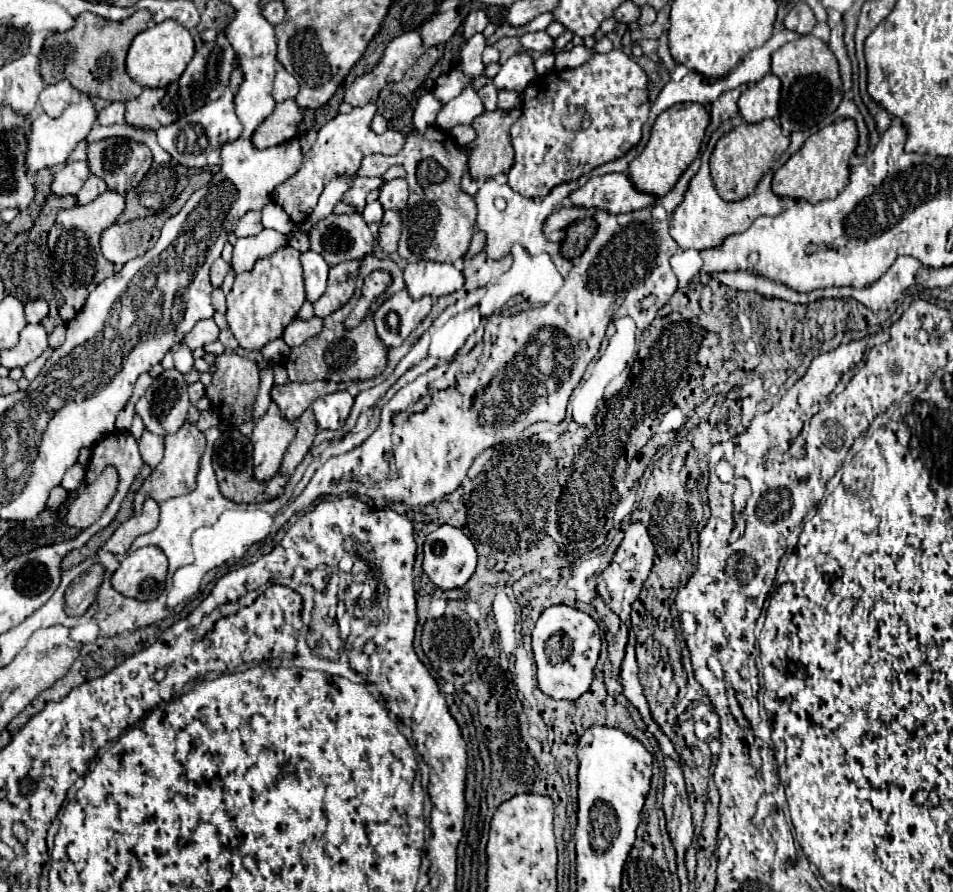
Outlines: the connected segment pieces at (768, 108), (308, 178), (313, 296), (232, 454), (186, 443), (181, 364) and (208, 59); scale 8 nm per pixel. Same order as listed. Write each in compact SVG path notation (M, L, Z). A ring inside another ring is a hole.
M766 74L740 96L738 108L746 122L760 122L764 118L778 116L780 80L774 74Z
M368 104L362 108L354 108L350 114L338 114L330 122L326 122L318 130L318 140L314 142L314 146L306 152L302 168L292 178L288 178L284 184L280 184L274 190L274 202L284 208L284 212L292 218L294 224L306 222L306 218L314 210L314 206L316 206L320 194L324 190L324 184L338 174L354 176L352 188L343 196L341 201L354 206L359 213L362 213L365 208L367 195L384 185L385 182L382 177L375 177L375 179L359 177L357 174L358 164L361 164L364 156L373 153L386 156L396 155L404 146L406 136L402 136L400 132L396 132L392 128L386 134L372 134L370 132L372 114L376 114L376 106Z
M304 252L300 256L300 262L304 266L304 284L306 284L306 300L316 302L324 290L328 280L328 264L326 260L316 252Z
M224 430L222 436L214 442L214 454L212 454L212 466L218 478L220 492L232 500L232 502L268 502L278 498L284 492L286 476L276 474L268 482L258 482L252 476L252 444L250 440L240 434L240 430Z
M184 424L178 432L168 434L166 436L166 452L164 452L162 462L152 470L152 474L142 484L142 490L148 494L148 498L152 498L156 502L164 502L168 498L176 498L176 496L184 496L184 494L192 492L196 486L198 462L202 458L204 446L206 446L204 434L192 424Z
M178 344L174 348L174 368L182 374L188 374L192 370L192 352L184 344Z
M220 32L216 42L202 44L200 48L196 48L192 62L188 64L186 72L176 82L172 82L166 88L158 88L158 90L144 88L138 98L126 102L126 114L124 114L126 124L140 128L140 130L158 130L160 126L168 126L176 122L178 118L192 114L192 110L198 110L200 106L204 106L204 102L218 98L220 94L224 94L230 82L234 56L236 56L234 48L226 40L224 32Z

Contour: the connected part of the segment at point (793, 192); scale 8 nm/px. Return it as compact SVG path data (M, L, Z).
M836 120L834 124L812 134L804 146L790 156L790 160L774 172L772 192L780 198L804 200L808 204L818 204L822 200L832 200L848 184L848 160L854 154L858 142L858 130L854 120Z

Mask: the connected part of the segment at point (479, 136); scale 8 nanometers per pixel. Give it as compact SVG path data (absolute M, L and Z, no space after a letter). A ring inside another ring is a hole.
M512 108L510 112L502 112L502 110L494 110L494 112L484 112L480 118L476 118L472 122L472 128L476 130L476 138L462 146L462 150L468 156L468 172L474 180L486 180L492 178L500 172L508 172L512 166L512 144L508 142L508 130L510 126L516 122L516 118L520 116L520 108Z

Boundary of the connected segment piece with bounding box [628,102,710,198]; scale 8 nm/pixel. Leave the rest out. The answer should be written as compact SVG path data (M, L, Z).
M690 102L690 104L680 104L664 110L656 118L650 132L650 140L644 146L642 154L634 158L628 166L628 178L634 184L634 188L638 192L652 194L658 198L660 194L666 194L676 184L676 178L680 178L680 174L698 156L708 122L710 122L710 116L700 104Z

